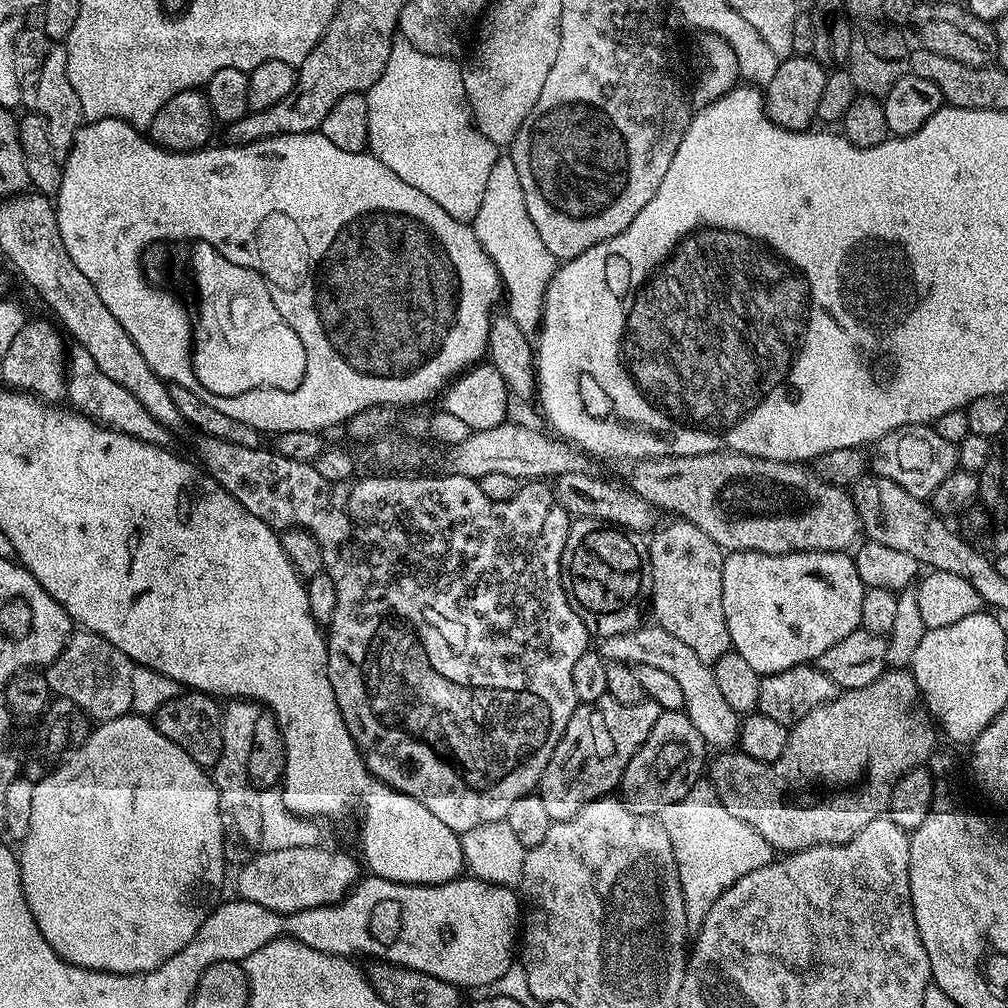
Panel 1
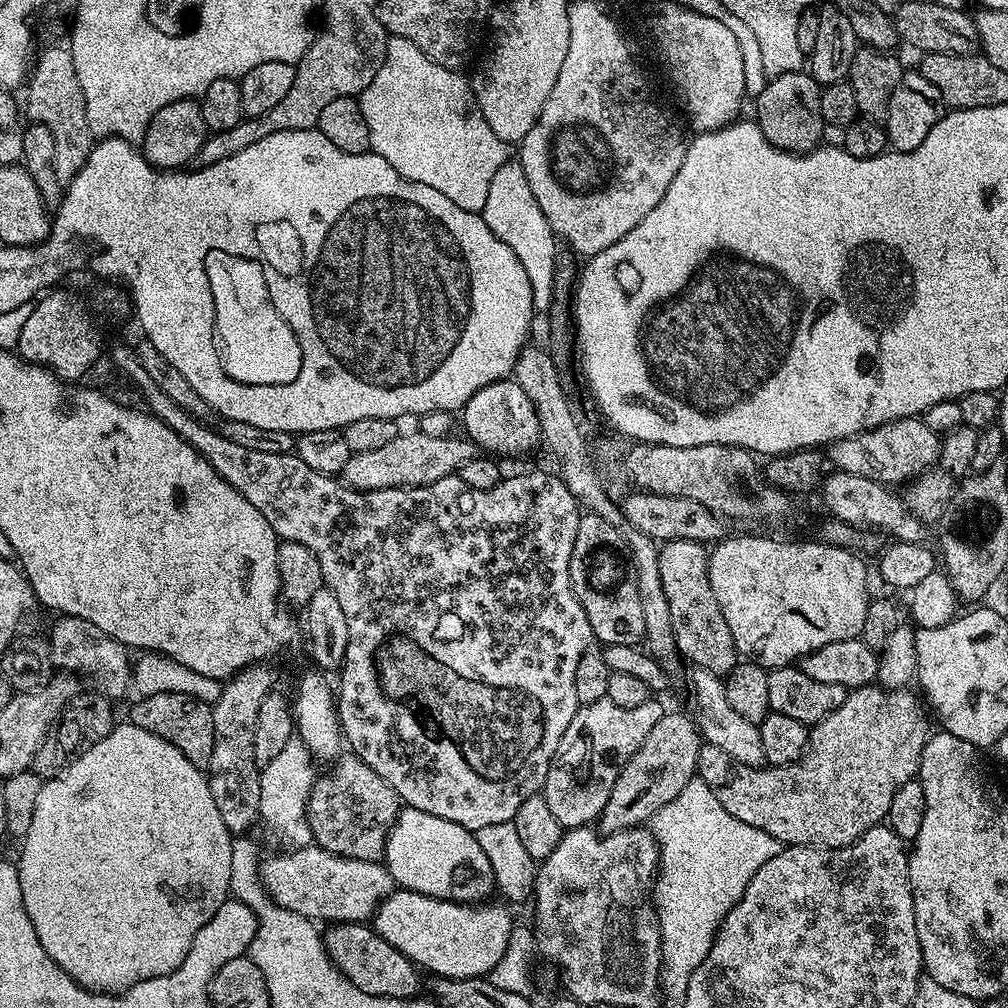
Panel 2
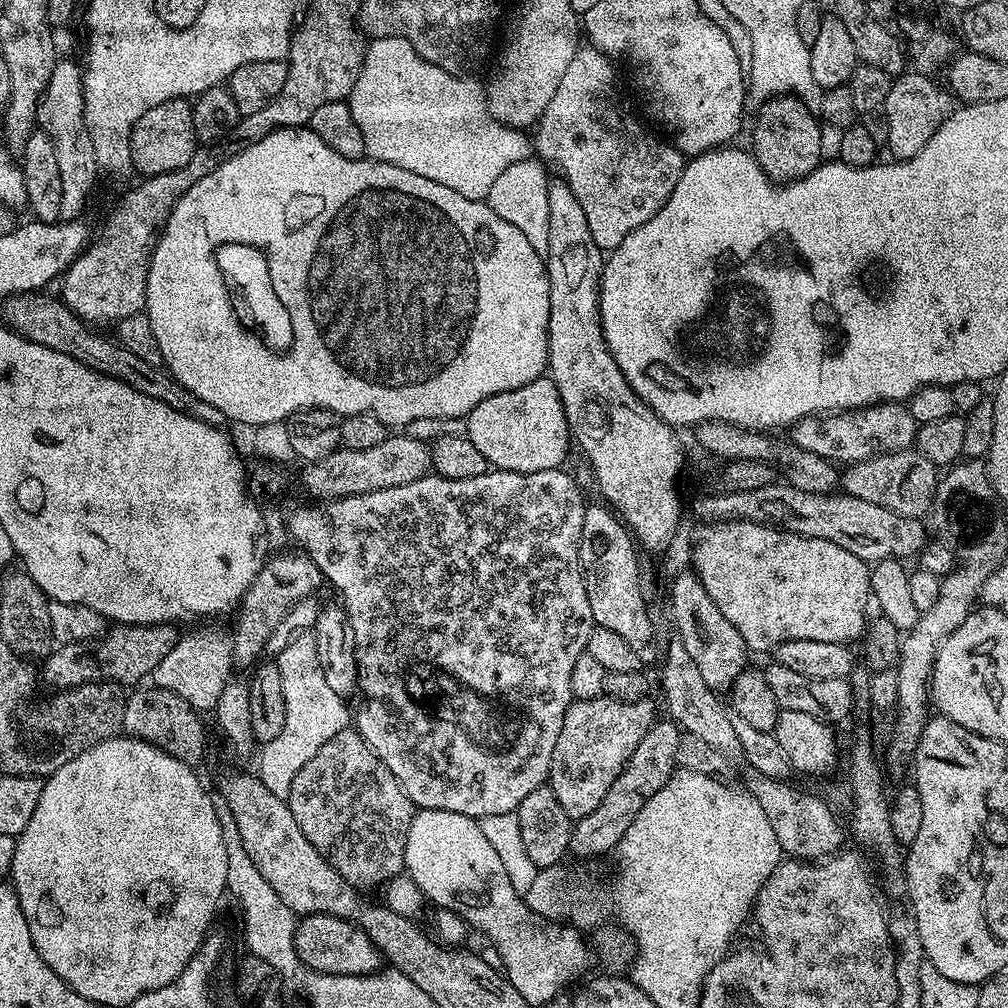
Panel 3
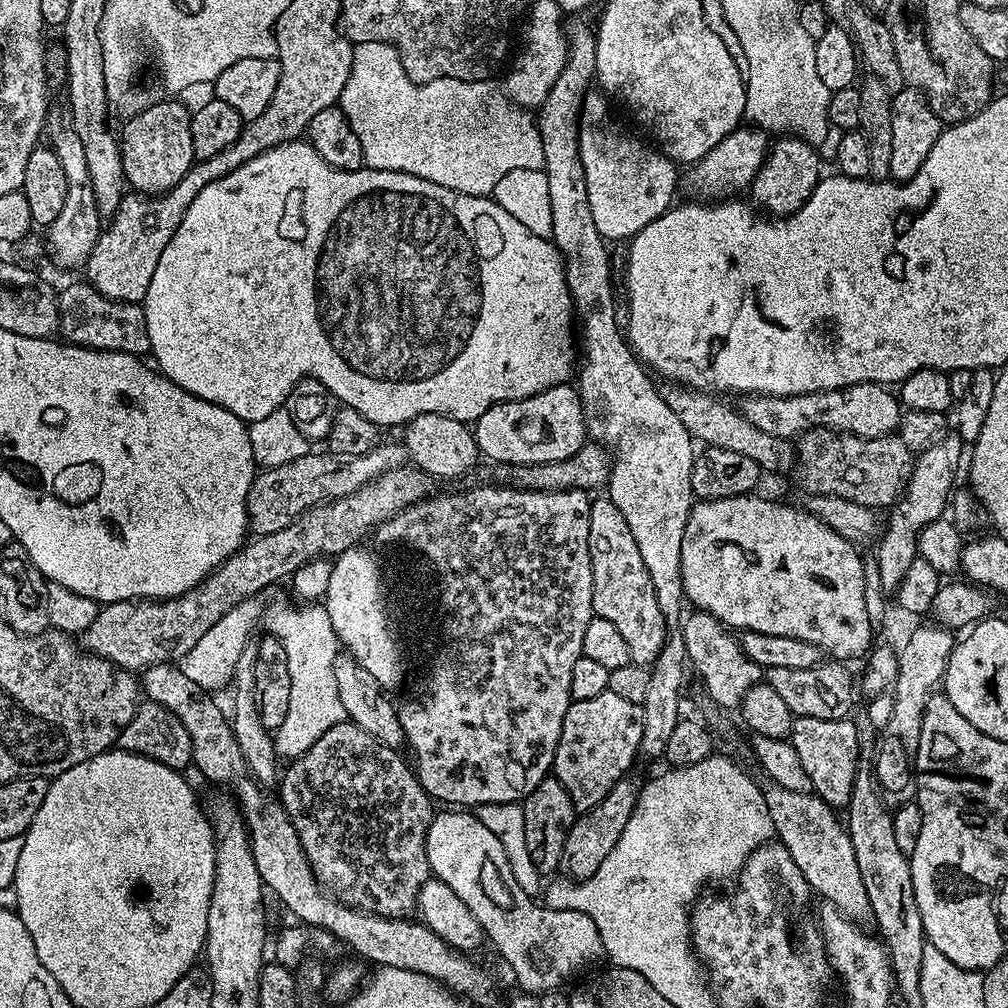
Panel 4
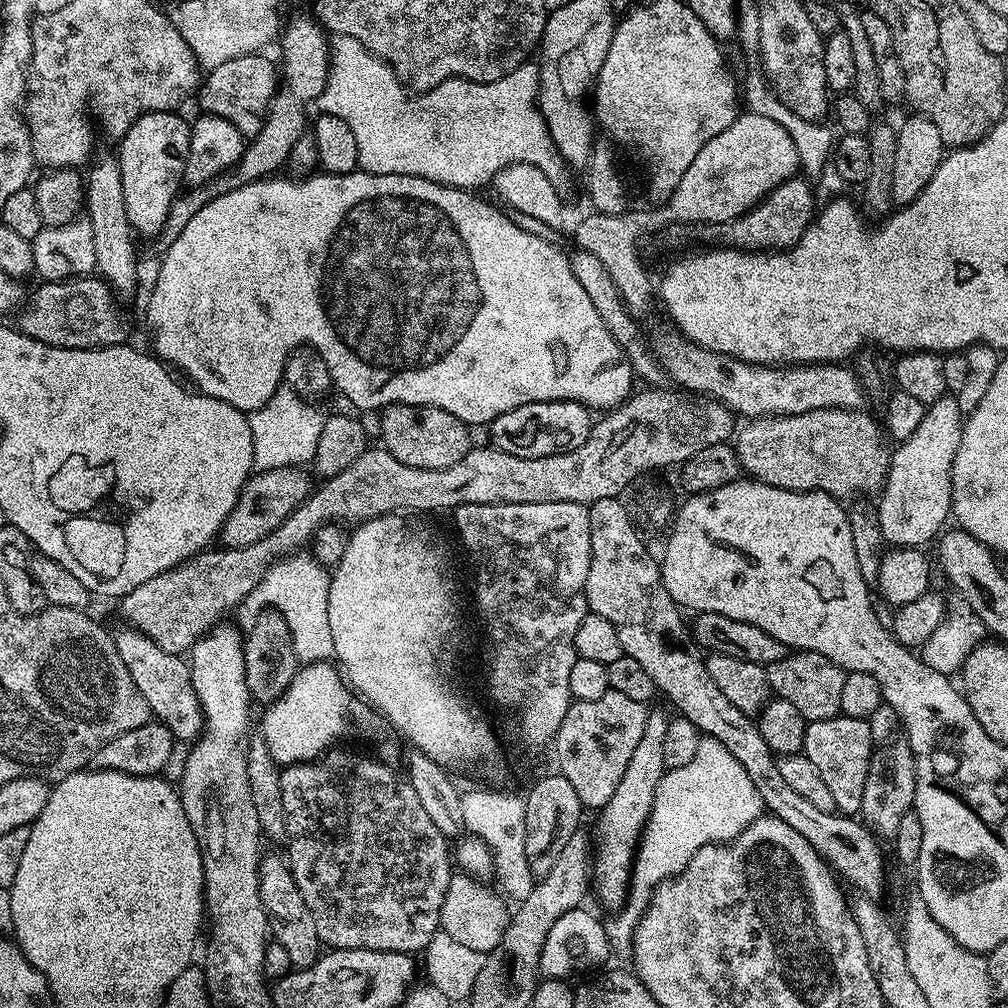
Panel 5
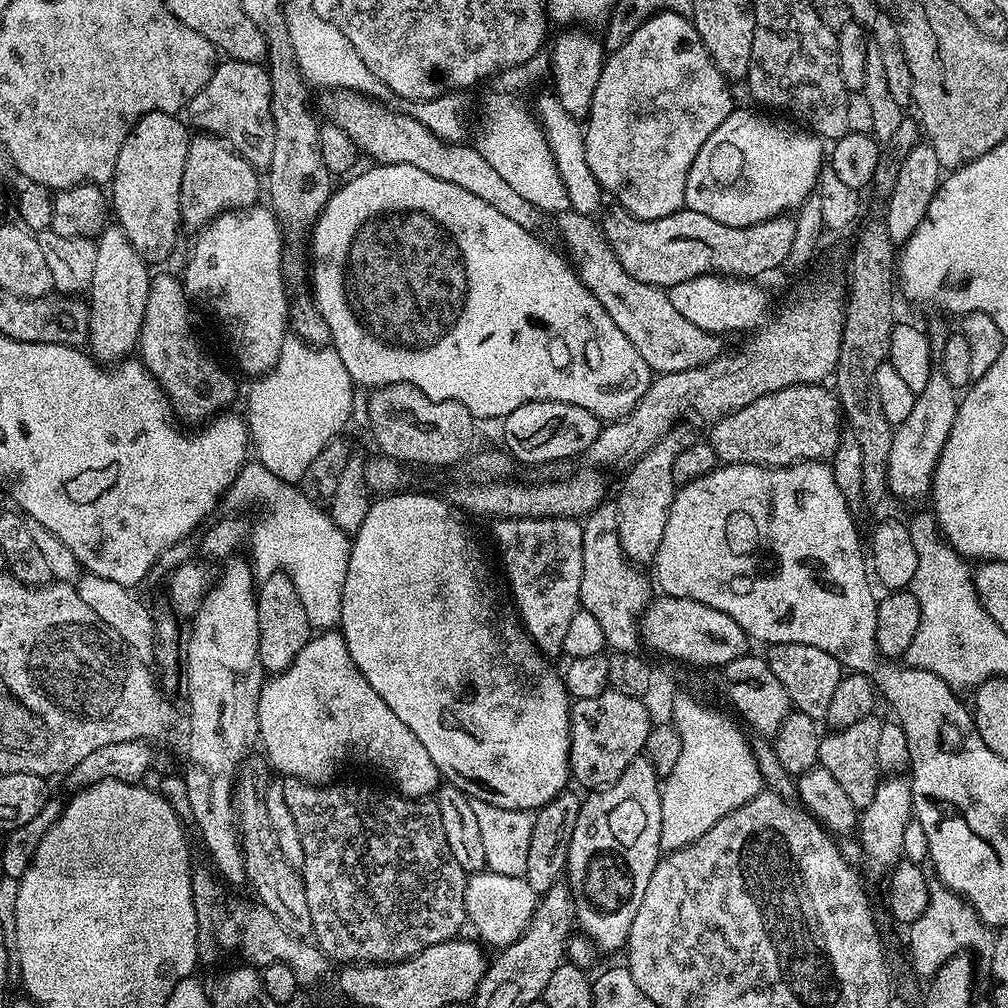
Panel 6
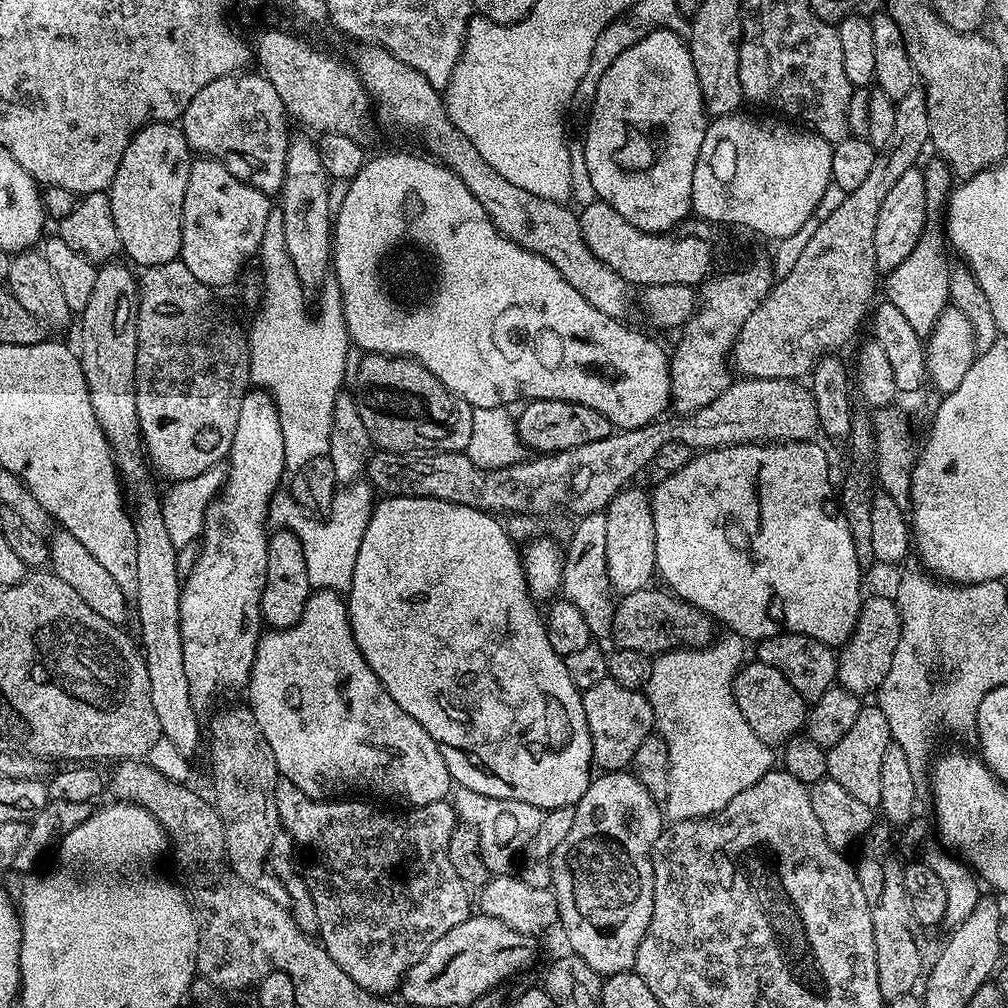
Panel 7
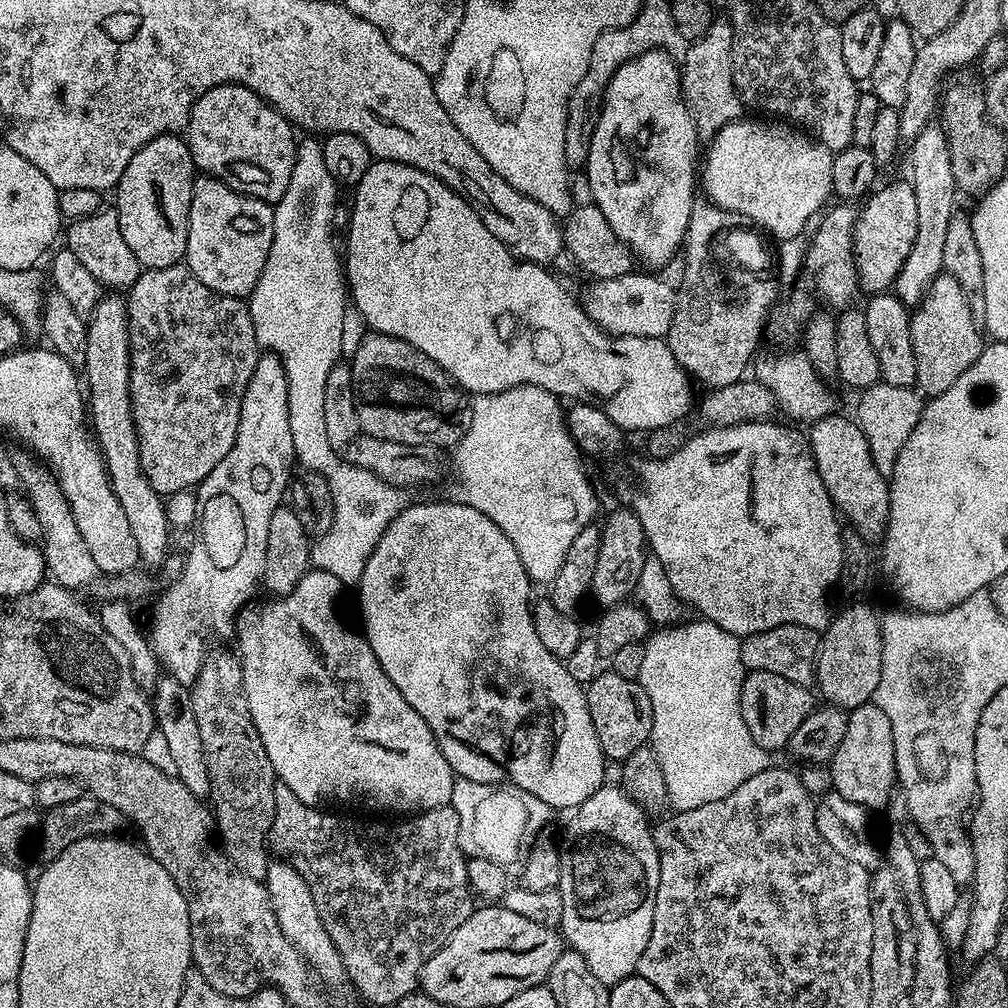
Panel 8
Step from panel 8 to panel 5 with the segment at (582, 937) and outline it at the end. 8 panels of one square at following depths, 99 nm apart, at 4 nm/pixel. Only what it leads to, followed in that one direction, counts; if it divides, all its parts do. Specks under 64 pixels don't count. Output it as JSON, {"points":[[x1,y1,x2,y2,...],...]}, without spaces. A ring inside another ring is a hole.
{"points":[[656,710,649,711,646,730,634,749,630,758,630,766,626,766,626,774,622,774,622,782,618,782,618,790,614,790,614,798,599,809,600,821,596,824,596,832,600,835,600,844,595,845,592,857,592,883,594,896,597,896,606,907,616,910,628,898,628,886,632,882,632,865,636,859,638,841,644,835,644,828,654,806,654,794,658,790,660,780,664,777,665,766,662,758,662,742,666,738,669,717]]}

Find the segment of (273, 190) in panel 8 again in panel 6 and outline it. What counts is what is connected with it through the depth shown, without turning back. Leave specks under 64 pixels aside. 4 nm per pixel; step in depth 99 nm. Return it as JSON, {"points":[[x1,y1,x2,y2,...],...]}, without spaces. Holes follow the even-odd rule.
{"points":[[225,59,217,63,210,82,194,94,186,109,191,127,217,136,257,170,267,169,274,155,274,118,272,117,272,78,263,63]]}

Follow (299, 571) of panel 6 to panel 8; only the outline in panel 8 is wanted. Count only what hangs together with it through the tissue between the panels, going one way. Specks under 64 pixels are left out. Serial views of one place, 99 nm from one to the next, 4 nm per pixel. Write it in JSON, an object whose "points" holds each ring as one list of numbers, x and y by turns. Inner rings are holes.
{"points":[[343,459,336,468,332,468,332,476,336,476,336,484,328,484,334,498,334,522,324,536,312,544,312,564,326,574,334,574,341,585,360,584,362,570,382,534,390,526,390,522,406,507,405,493,401,489,379,480,370,470,355,468]]}

